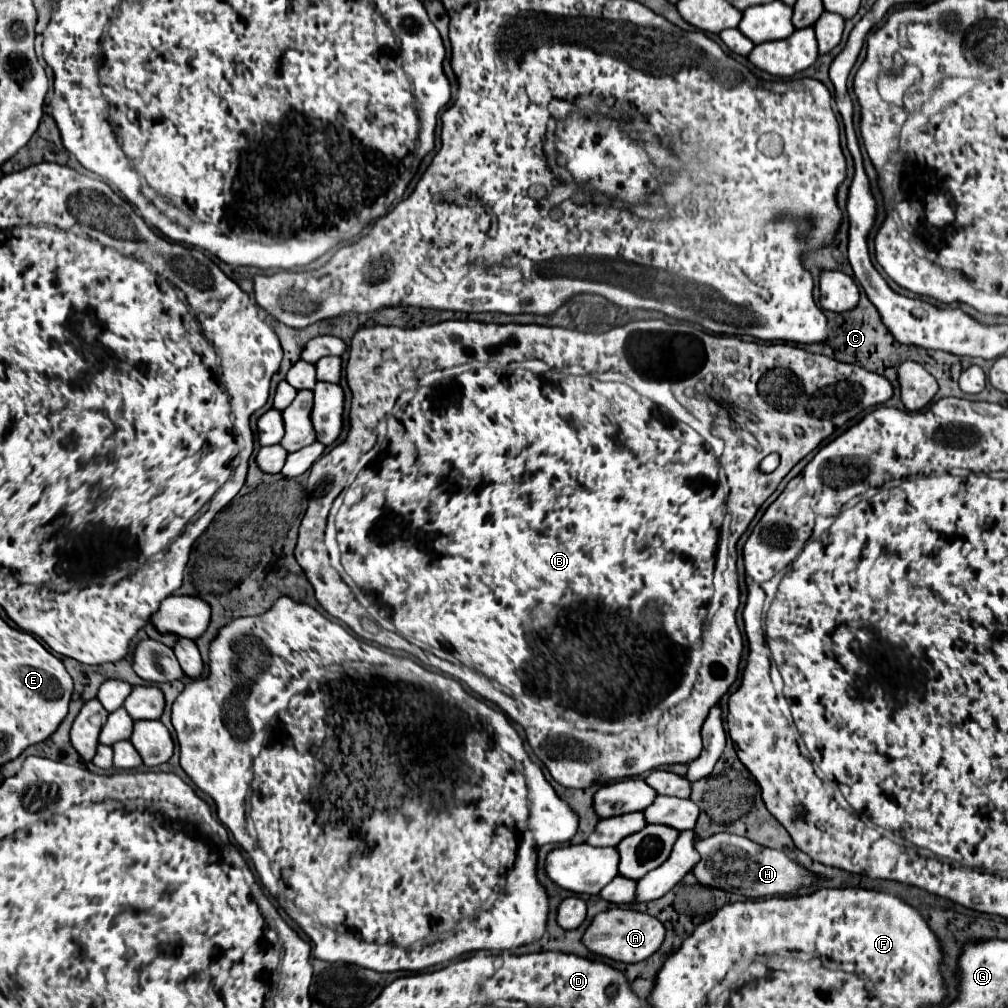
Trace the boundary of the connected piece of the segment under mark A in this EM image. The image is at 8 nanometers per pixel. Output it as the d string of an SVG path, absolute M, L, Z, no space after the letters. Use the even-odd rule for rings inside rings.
M615 907L599 913L583 935L583 943L593 953L599 953L603 957L611 957L623 963L637 963L651 957L663 945L663 941L665 941L665 925L661 925L657 917L635 909L623 909L623 907Z

